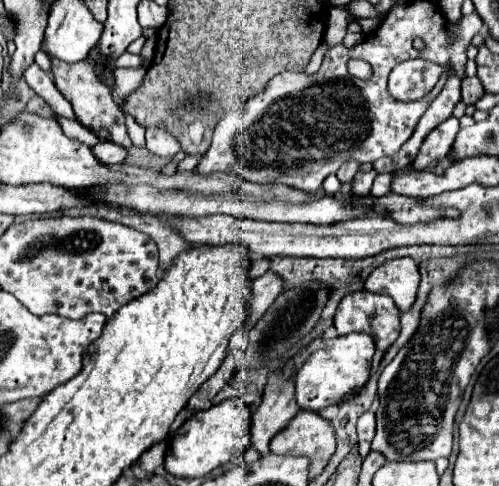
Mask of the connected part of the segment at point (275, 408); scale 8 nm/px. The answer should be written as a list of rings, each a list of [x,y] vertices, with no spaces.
[[[282,366],[276,370],[266,388],[264,398],[252,416],[252,448],[266,456],[270,452],[270,440],[298,414],[298,404],[294,400],[294,382],[282,378]]]

